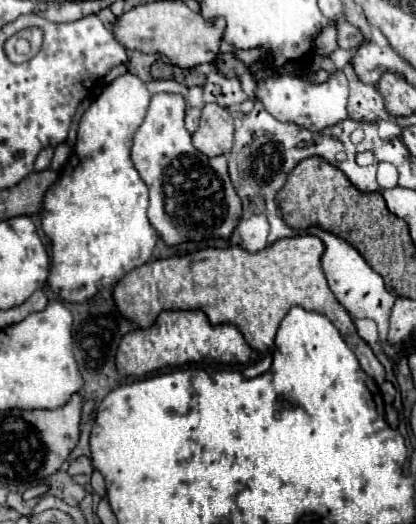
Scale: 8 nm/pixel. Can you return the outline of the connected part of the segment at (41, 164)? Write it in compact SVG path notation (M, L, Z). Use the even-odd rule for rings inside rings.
M44 148L44 150L38 154L38 158L36 158L36 162L34 162L34 170L36 170L36 172L40 172L40 170L46 170L46 168L50 166L52 152L54 152L54 148Z

